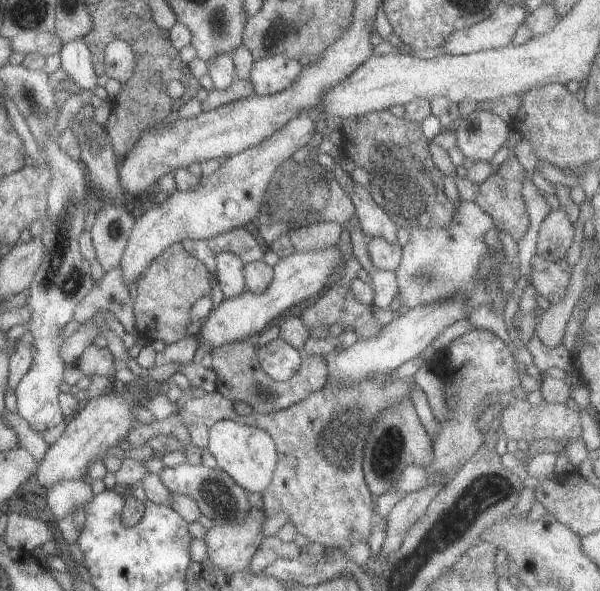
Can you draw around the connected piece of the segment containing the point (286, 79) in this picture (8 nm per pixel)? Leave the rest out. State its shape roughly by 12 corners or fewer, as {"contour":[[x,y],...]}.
{"contour":[[271,55],[252,61],[247,80],[255,95],[295,82],[298,60]]}

